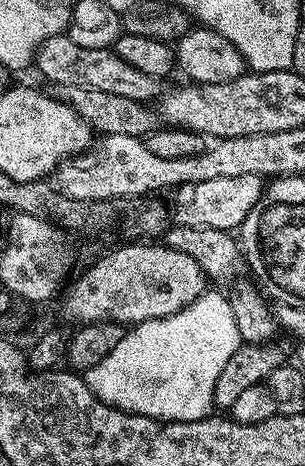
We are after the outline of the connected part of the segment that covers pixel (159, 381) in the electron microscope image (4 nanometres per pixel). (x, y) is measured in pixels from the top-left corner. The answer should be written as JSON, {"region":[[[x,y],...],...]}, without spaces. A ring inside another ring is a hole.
{"region":[[[208,290],[177,314],[132,327],[115,351],[85,372],[87,385],[101,402],[122,412],[153,416],[160,422],[203,418],[209,412],[212,384],[240,345],[228,297]]]}

